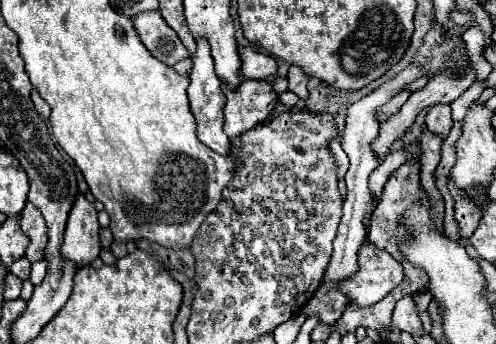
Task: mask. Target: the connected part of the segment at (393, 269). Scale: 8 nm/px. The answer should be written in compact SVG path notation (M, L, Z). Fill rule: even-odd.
M365 241L359 249L359 271L341 281L341 293L347 293L349 303L369 307L381 301L401 281L403 267L389 253Z

